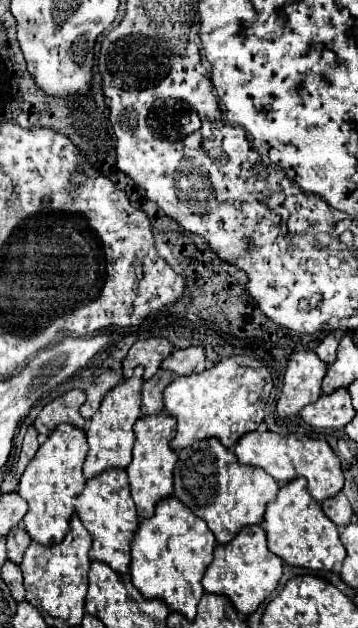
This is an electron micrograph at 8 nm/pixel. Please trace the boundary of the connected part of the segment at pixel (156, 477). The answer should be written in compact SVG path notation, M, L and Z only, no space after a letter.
M160 413L160 415L150 415L150 417L140 417L134 425L134 433L136 433L136 441L134 441L134 449L132 449L132 463L126 469L128 479L130 479L130 487L132 487L132 499L136 503L138 509L138 517L140 521L150 519L154 515L154 507L172 495L174 491L174 465L178 461L178 455L172 451L170 441L174 435L174 417L170 417L168 413Z

